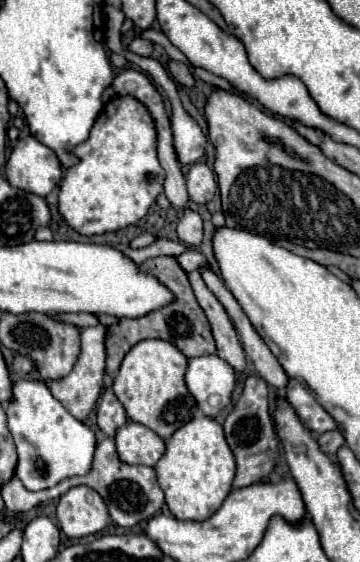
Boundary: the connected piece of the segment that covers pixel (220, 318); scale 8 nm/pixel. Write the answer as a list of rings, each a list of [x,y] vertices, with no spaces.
[[[193,270],[187,276],[189,276],[191,288],[195,292],[195,298],[213,328],[213,338],[217,342],[217,354],[223,360],[227,360],[235,368],[237,374],[241,374],[245,368],[245,354],[243,354],[243,346],[237,338],[237,332],[233,328],[231,318],[227,316],[223,304],[215,298],[215,294],[205,286],[199,270]]]

